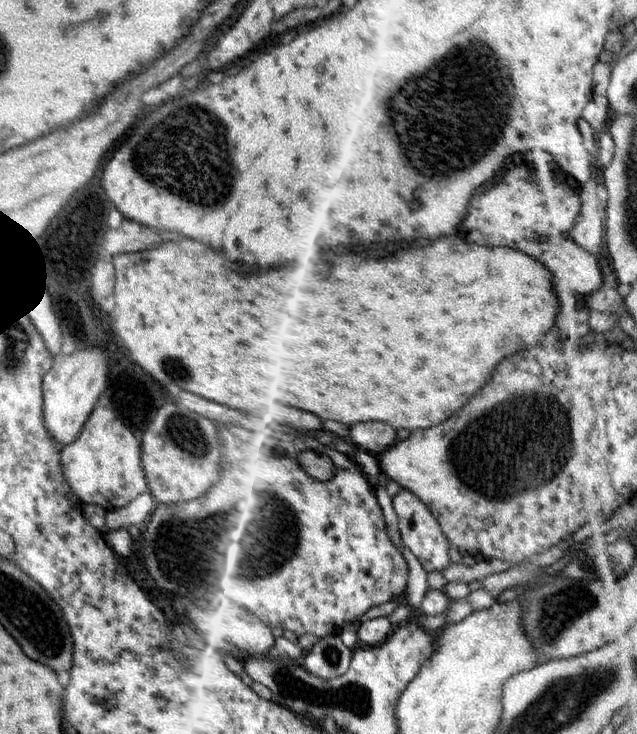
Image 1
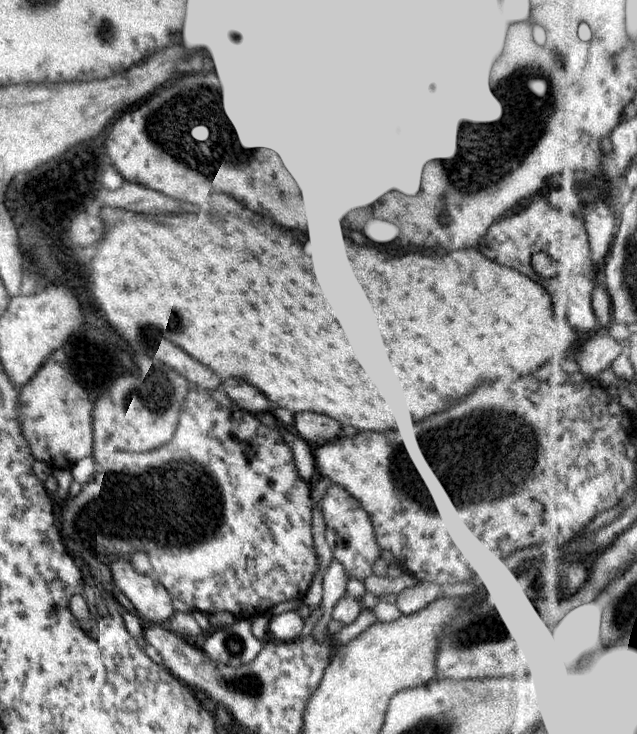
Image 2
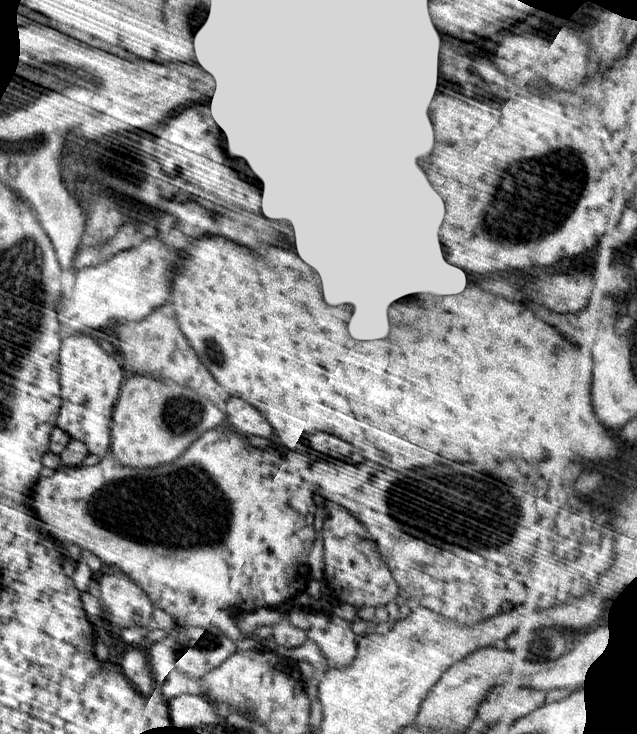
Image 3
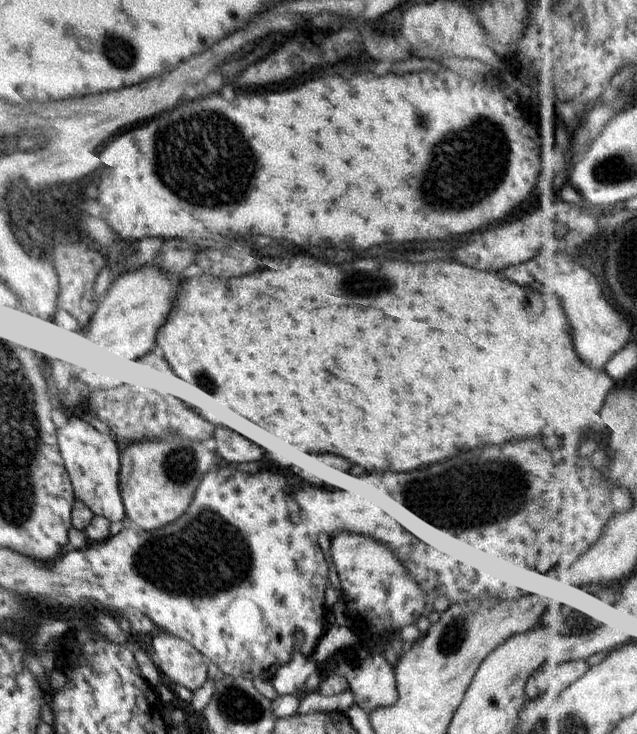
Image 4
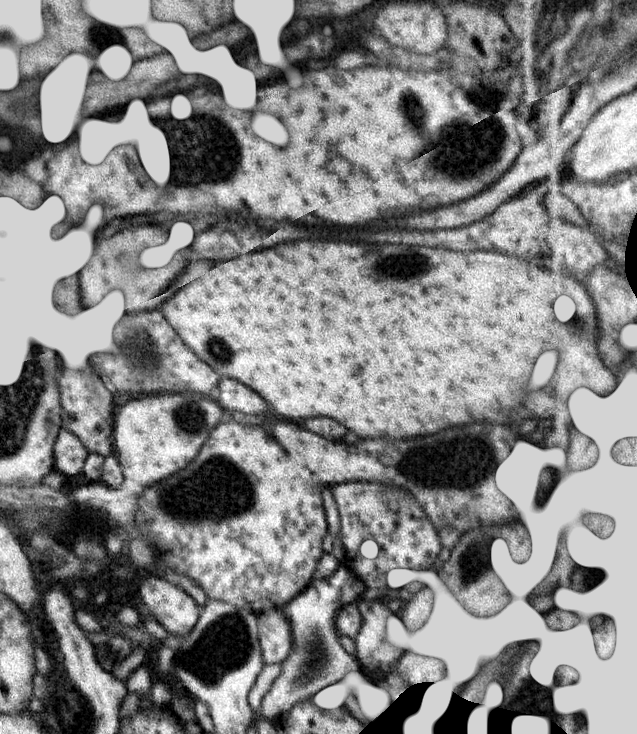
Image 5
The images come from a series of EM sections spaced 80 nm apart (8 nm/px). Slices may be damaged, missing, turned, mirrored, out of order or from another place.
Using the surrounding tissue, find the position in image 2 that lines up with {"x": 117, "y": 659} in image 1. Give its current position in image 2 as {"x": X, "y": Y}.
{"x": 37, "y": 612}

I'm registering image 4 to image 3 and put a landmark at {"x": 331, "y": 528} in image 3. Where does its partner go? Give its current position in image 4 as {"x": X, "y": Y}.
{"x": 346, "y": 558}

